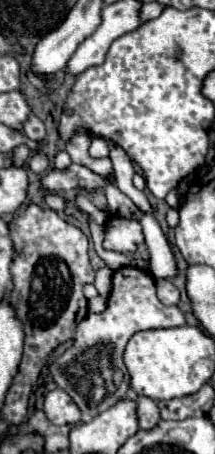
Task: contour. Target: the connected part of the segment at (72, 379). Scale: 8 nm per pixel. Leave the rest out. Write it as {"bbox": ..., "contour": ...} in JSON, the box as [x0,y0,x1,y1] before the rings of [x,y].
{"bbox":[48,267,184,415],"contour":[[[120,267],[112,279],[108,307],[102,313],[88,313],[88,317],[78,323],[74,343],[54,363],[48,363],[48,371],[54,383],[74,399],[82,413],[98,415],[126,399],[130,389],[130,375],[124,365],[128,339],[136,331],[178,327],[182,323],[184,315],[178,307],[166,307],[158,301],[156,283],[148,271],[138,267]]]}

